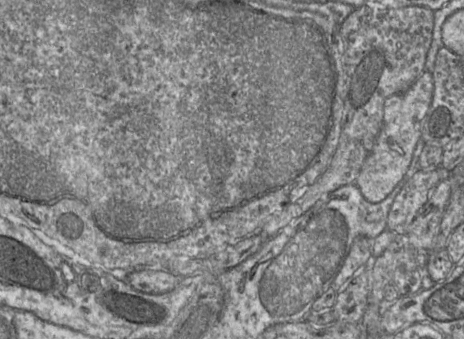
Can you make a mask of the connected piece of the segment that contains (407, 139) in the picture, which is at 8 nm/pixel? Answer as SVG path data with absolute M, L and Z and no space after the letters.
M424 71L408 90L385 100L382 128L355 181L368 202L383 201L405 176L421 139L423 120L430 108L433 90L432 73Z

